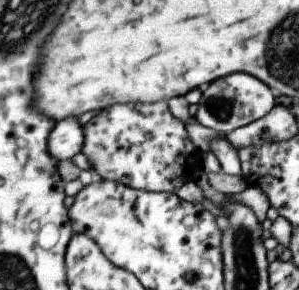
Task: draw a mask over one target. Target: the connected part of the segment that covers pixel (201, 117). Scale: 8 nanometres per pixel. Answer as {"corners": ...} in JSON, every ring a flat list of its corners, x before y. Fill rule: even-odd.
{"corners":[[236,72,202,87,194,118,198,124,225,136,230,131,264,116,275,105,274,98,275,94,261,80]]}

